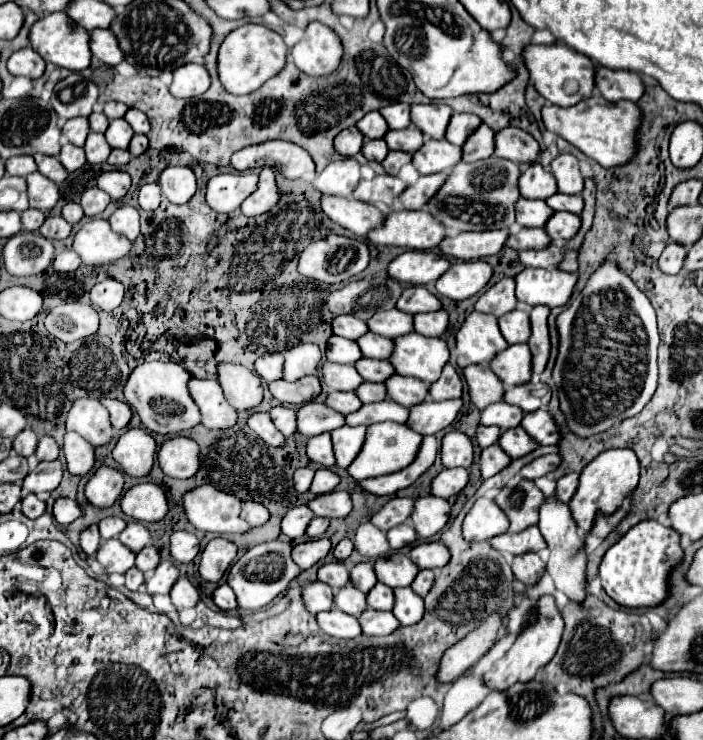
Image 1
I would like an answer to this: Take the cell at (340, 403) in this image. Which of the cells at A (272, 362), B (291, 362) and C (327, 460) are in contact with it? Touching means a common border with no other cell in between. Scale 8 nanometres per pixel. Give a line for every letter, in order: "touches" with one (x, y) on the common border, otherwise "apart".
A: apart
B: apart
C: apart

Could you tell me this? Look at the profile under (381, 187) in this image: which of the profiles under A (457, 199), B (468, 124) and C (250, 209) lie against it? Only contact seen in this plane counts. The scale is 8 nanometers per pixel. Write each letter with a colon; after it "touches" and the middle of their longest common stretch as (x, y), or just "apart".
A: apart
B: apart
C: apart

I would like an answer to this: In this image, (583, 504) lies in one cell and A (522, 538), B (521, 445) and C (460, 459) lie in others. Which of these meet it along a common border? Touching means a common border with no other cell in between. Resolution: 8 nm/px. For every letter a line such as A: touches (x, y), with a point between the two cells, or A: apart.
A: apart
B: apart
C: apart

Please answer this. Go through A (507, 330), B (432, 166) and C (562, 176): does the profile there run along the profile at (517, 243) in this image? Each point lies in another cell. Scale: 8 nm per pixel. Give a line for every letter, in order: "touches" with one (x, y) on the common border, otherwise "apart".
A: apart
B: apart
C: apart

